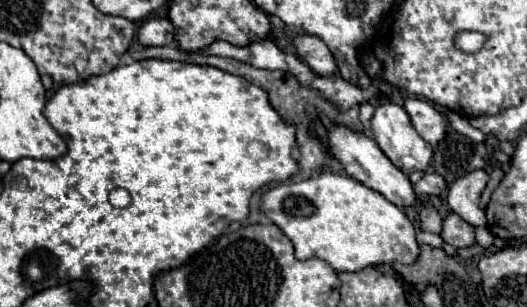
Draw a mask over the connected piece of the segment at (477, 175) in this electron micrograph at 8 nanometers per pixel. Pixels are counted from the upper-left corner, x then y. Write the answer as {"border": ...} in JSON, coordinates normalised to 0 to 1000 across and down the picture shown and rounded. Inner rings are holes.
{"border":[[[896,554],[854,599],[850,671],[858,678],[858,691],[873,697],[896,736],[922,730],[922,704],[918,704],[918,684],[907,678],[907,651],[926,586],[930,573],[922,567],[922,554]]]}

